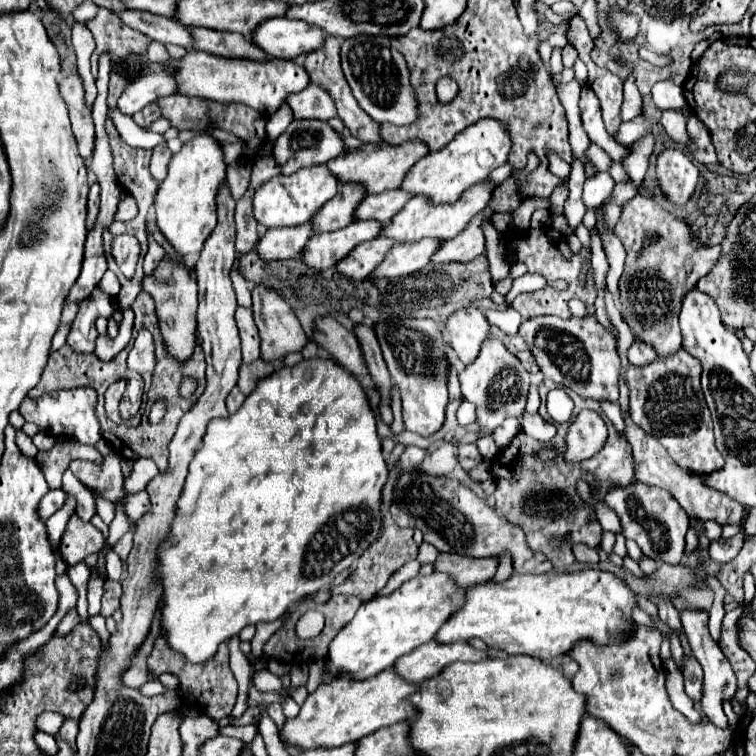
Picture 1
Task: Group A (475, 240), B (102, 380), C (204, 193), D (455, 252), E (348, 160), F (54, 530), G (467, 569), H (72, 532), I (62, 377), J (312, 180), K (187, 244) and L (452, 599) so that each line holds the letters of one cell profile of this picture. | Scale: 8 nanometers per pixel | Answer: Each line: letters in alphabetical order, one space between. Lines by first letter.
A D
B I
C K
E
F
G
H
J
L

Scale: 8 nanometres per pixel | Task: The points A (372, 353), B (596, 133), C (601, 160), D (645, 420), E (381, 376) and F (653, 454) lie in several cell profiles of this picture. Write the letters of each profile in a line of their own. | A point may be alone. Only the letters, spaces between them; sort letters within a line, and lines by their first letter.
A E
B
C
D
F

